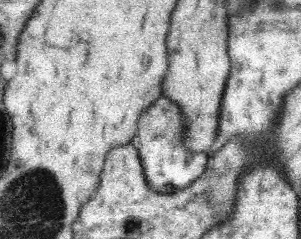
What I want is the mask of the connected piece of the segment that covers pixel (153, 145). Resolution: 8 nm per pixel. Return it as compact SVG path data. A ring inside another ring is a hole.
M159 96L137 118L137 132L133 142L137 146L145 181L155 193L185 189L205 171L208 157L204 153L189 152L181 142L183 125L185 120L179 106L167 99L167 96Z

